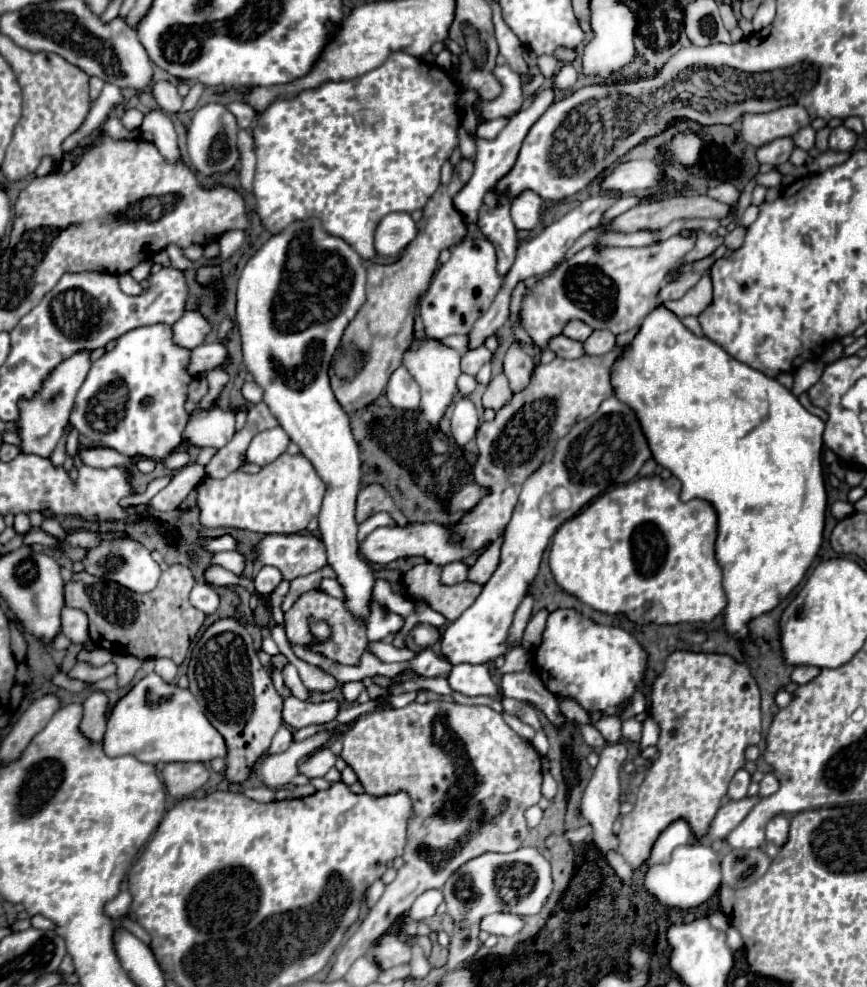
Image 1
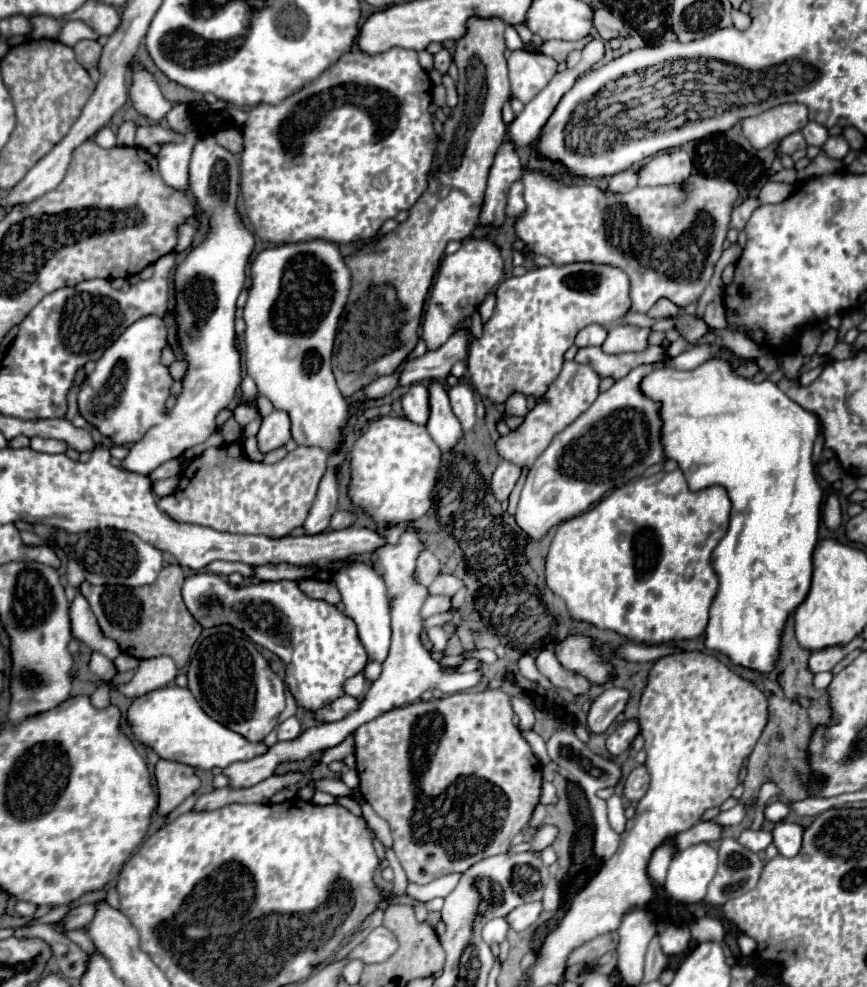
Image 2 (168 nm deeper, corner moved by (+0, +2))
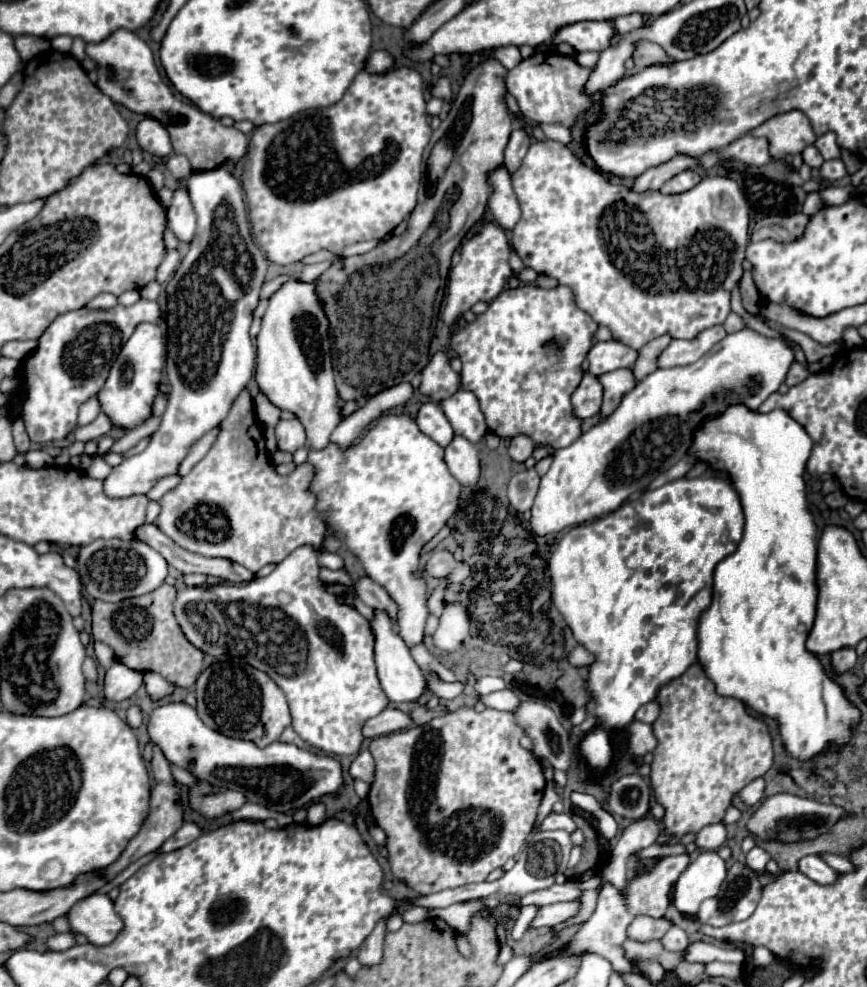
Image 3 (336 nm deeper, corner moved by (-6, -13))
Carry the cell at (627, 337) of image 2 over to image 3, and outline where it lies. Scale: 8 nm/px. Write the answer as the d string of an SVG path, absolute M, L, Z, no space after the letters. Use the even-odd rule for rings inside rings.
M714 325L710 329L700 331L694 339L674 339L662 355L658 355L658 367L676 367L676 365L690 365L698 361L714 343L722 341L726 331L722 325Z

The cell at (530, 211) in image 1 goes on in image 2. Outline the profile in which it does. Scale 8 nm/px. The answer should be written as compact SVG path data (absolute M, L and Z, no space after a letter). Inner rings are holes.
M514 182L510 186L508 192L508 200L506 200L506 214L512 218L518 218L524 212L524 196L522 196L524 186L520 182Z

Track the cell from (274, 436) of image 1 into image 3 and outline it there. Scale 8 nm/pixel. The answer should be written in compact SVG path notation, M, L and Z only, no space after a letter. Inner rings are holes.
M298 419L280 421L276 425L276 441L278 441L278 449L286 453L294 453L296 449L304 447L306 435L304 435L302 423Z

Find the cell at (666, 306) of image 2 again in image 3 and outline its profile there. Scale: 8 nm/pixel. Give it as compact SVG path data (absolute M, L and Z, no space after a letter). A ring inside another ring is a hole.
M660 335L658 339L652 339L650 343L646 343L640 351L638 351L638 361L634 363L634 375L636 379L644 379L648 373L652 373L656 369L656 357L660 355L660 351L672 341L670 335Z

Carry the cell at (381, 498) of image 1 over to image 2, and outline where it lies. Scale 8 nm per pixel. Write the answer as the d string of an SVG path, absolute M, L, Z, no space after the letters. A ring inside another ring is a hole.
M338 512L330 520L330 530L348 528L348 526L352 526L352 522L354 522L354 514L352 512Z

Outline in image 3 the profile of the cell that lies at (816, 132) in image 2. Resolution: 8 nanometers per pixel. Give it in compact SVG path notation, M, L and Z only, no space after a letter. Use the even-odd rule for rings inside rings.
M824 133L816 139L814 147L820 151L820 155L824 159L838 159L840 157L840 147L836 143L836 135L834 133Z

